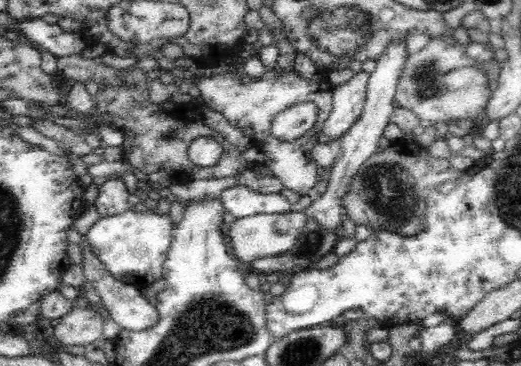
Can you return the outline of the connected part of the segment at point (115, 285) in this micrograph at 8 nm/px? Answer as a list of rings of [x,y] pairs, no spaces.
[[[83,248],[83,254],[85,254],[85,264],[83,264],[85,276],[89,278],[91,286],[97,290],[103,308],[109,310],[111,320],[115,320],[123,330],[131,330],[131,332],[147,332],[147,330],[153,330],[159,324],[159,320],[161,320],[161,316],[157,312],[157,306],[153,306],[145,298],[145,294],[141,290],[137,290],[135,286],[129,286],[129,284],[123,284],[121,280],[117,280],[111,274],[109,266],[97,254],[93,254],[87,248]]]

